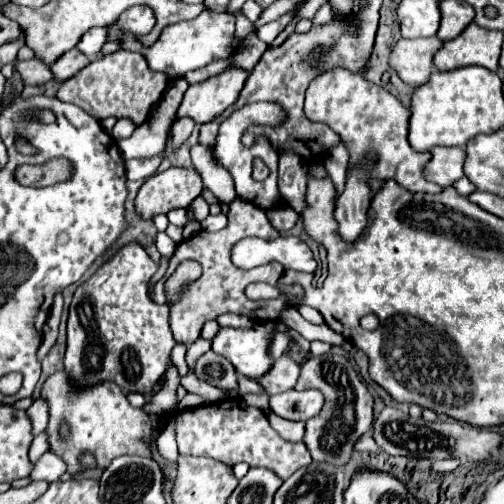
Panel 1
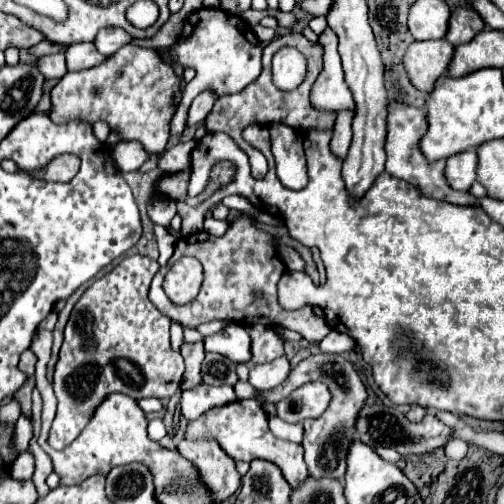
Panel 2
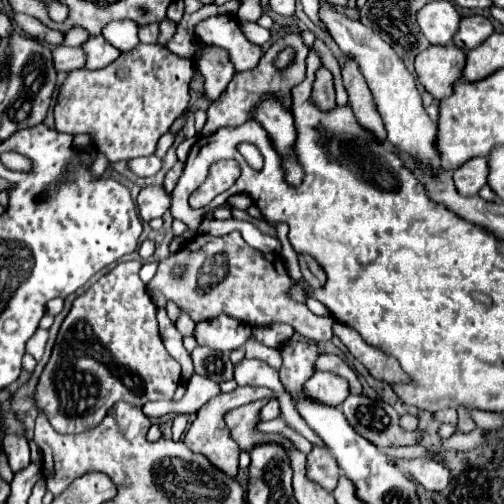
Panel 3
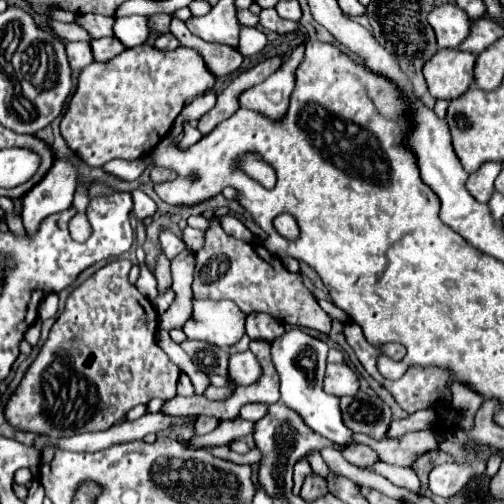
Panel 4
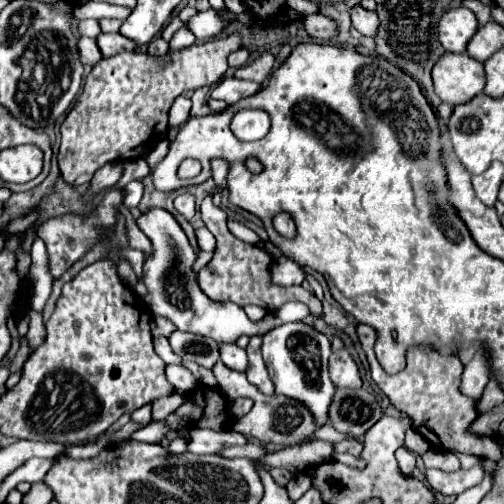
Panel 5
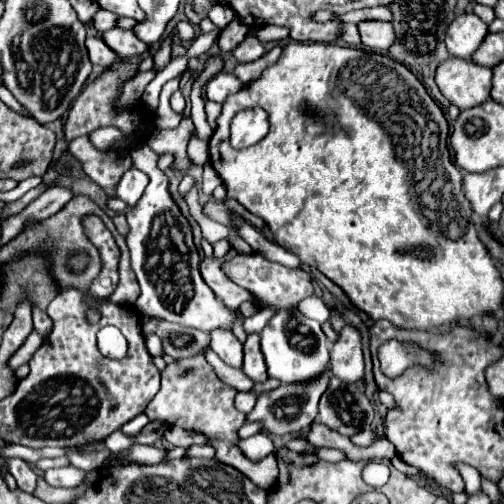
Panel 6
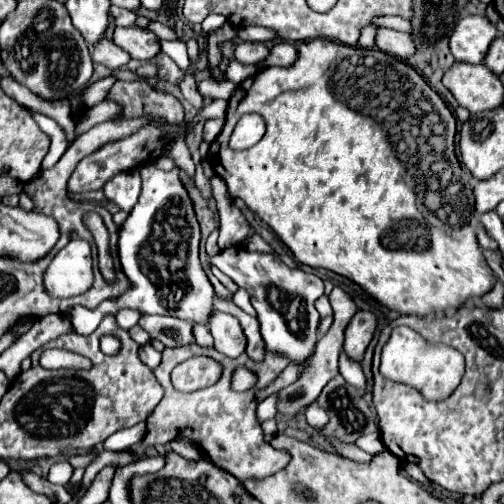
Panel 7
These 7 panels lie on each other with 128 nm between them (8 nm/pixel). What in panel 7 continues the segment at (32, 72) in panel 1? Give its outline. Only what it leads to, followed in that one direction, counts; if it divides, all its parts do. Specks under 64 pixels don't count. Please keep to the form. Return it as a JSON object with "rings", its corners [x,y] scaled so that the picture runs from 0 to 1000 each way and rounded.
{"rings":[[[198,79],[198,87],[190,87],[190,95],[183,99],[183,119],[194,127],[206,127],[210,135],[226,139],[238,131],[250,131],[262,115],[250,99],[242,99],[238,91],[230,91],[222,79]]]}

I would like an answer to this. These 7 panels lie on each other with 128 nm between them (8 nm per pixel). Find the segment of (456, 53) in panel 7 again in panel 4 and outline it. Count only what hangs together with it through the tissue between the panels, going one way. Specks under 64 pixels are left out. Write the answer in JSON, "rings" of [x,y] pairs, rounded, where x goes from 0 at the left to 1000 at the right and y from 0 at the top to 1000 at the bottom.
{"rings":[[[905,8],[865,12],[849,28],[849,48],[857,48],[865,63],[869,95],[909,95],[909,87],[929,75],[937,52],[929,28]]]}

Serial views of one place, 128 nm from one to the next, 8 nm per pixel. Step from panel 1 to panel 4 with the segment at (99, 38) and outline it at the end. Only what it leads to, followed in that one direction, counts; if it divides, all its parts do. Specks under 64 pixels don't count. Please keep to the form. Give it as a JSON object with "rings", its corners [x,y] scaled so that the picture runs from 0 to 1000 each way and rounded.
{"rings":[[[250,32],[234,36],[226,48],[226,71],[250,91],[278,91],[294,79],[298,56],[290,32]]]}

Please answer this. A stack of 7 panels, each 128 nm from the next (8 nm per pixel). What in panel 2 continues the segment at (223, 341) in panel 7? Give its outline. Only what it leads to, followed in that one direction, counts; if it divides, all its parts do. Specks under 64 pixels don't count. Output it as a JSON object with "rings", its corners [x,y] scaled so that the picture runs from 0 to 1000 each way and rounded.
{"rings":[[[563,706],[544,718],[532,718],[532,722],[508,722],[492,742],[492,758],[508,774],[536,774],[536,770],[560,762],[567,754],[571,738],[575,738],[575,718]]]}

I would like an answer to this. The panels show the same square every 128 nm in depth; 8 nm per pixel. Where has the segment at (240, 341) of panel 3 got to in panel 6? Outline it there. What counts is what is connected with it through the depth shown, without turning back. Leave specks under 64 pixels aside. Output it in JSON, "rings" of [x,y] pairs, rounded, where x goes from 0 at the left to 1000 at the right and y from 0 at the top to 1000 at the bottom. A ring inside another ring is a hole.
{"rings":[[[278,286],[270,298],[262,298],[258,310],[266,333],[290,341],[298,353],[282,393],[270,401],[270,409],[254,413],[262,429],[250,425],[258,452],[250,464],[250,484],[258,496],[262,536],[278,563],[278,587],[266,603],[270,615],[286,627],[310,627],[405,659],[437,647],[460,651],[464,619],[425,587],[425,579],[397,548],[397,512],[381,480],[377,444],[333,381],[333,349],[310,329],[310,306],[294,294],[294,286]],[[619,587],[611,595],[599,595],[591,603],[591,611],[595,611],[595,619],[607,619],[607,627],[631,635],[635,643],[655,631],[655,615],[651,615],[651,607],[643,603],[643,595],[635,587]],[[516,611],[504,627],[484,631],[484,655],[488,655],[492,663],[500,663],[500,659],[516,659],[516,655],[524,651],[524,643],[528,643],[536,631],[540,631],[540,615],[536,615],[536,611],[528,611],[528,615]]]}

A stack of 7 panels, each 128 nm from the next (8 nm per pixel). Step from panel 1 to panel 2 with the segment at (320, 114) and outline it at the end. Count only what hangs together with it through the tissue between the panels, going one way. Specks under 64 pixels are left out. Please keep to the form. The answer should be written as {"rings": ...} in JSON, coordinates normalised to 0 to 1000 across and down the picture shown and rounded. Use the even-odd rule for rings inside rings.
{"rings":[[[647,56],[631,79],[643,95],[643,139],[619,175],[619,206],[627,206],[627,214],[651,214],[663,222],[675,222],[679,214],[702,218],[698,183],[690,183],[690,171],[683,167],[683,143],[671,107],[671,71],[659,56]],[[778,206],[770,210],[770,317],[766,317],[766,337],[794,357],[806,357],[810,365],[817,365],[829,381],[837,381],[849,393],[861,397],[881,397],[905,409],[948,409],[948,393],[929,385],[929,381],[905,381],[889,369],[885,349],[881,349],[881,333],[885,321],[873,317],[873,325],[857,325],[853,317],[845,317],[845,310],[833,298],[833,278],[845,266],[849,254],[849,238],[845,238],[845,214],[821,214],[821,210],[806,210],[806,206]]]}

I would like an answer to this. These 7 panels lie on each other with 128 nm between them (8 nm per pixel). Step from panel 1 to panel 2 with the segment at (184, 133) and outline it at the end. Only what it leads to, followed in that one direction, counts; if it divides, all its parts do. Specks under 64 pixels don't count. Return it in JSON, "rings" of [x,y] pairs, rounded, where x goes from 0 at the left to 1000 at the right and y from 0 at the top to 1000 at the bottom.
{"rings":[[[405,179],[405,183],[397,183],[397,187],[385,194],[381,210],[377,210],[373,246],[377,246],[377,250],[385,250],[385,246],[401,242],[401,238],[413,230],[413,222],[421,218],[425,202],[429,202],[429,187],[425,187],[421,179]]]}

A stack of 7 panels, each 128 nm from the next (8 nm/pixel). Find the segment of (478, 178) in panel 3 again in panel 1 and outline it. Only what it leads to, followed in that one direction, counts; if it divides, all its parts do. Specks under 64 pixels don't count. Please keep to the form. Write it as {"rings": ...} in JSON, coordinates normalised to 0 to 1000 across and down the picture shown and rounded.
{"rings":[[[865,294],[865,302],[857,302],[857,321],[849,321],[841,345],[849,357],[873,365],[877,373],[897,369],[921,349],[921,317],[921,294]]]}

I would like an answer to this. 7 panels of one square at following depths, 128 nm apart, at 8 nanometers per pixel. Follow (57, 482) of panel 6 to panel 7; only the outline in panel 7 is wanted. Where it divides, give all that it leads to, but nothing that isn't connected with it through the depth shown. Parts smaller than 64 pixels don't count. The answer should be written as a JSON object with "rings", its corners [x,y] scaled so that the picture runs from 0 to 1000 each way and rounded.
{"rings":[[[119,913],[119,917],[107,917],[99,937],[95,937],[95,956],[103,960],[131,960],[143,944],[143,925],[135,913]]]}

